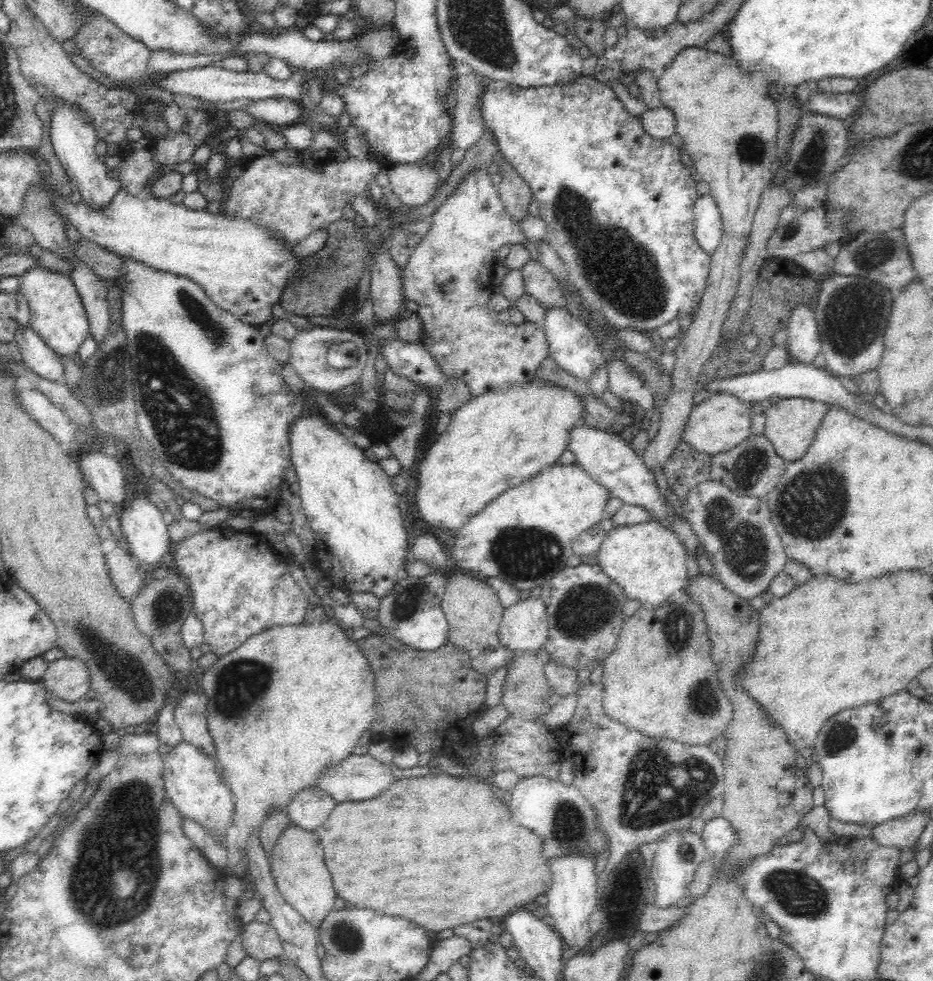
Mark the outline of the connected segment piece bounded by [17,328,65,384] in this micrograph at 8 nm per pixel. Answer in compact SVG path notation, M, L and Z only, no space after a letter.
M26 328L26 330L18 332L17 343L22 358L25 360L24 363L34 373L58 384L65 382L63 360L48 348L34 330Z

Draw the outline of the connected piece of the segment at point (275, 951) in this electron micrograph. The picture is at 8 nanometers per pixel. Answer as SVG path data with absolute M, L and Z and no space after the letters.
M253 921L242 925L240 942L246 956L260 962L282 955L282 940L276 929L268 924Z

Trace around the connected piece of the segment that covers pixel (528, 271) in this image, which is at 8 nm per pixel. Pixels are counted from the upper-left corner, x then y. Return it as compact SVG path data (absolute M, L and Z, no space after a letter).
M529 260L521 269L525 294L532 296L544 309L568 308L568 298L555 277L538 261Z

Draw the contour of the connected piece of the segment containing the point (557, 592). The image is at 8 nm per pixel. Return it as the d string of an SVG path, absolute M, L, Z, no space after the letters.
M581 563L574 567L568 566L562 572L549 578L541 588L540 597L546 605L548 638L544 647L549 660L558 665L576 669L576 672L581 669L588 669L592 672L596 666L602 665L602 661L614 650L622 625L627 618L622 611L627 601L622 587L610 580L610 577L604 574L598 564Z

